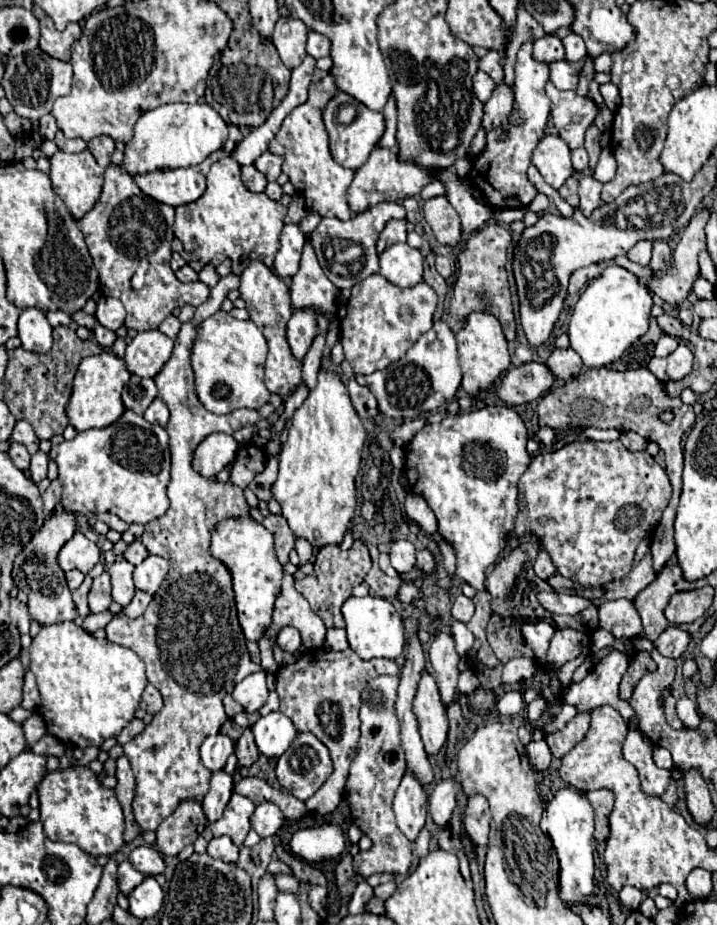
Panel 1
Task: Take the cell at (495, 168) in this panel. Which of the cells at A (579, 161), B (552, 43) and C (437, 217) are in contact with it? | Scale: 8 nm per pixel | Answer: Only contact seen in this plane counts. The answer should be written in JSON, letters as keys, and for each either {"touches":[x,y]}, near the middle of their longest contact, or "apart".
{"A":"apart","B":{"touches":[537,59]},"C":"apart"}

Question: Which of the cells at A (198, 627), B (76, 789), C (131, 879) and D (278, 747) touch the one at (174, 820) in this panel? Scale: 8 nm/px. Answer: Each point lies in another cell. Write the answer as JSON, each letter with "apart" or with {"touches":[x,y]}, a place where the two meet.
{"A":{"touches":[174,810]},"B":"apart","C":"apart","D":"apart"}

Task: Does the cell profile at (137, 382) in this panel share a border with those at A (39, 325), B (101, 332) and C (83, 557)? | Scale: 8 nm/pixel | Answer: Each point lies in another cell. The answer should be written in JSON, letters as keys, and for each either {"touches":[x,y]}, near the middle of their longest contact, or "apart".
{"A":"apart","B":"apart","C":"apart"}

